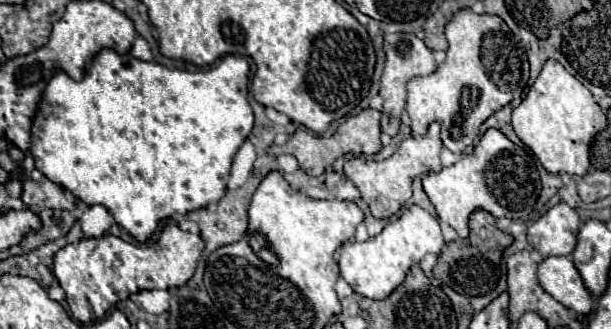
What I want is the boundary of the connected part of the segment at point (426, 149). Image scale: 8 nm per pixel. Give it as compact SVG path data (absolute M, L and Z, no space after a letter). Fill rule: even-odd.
M432 122L428 132L422 138L406 138L400 148L386 160L366 160L364 158L352 158L344 164L344 174L348 180L354 182L354 186L360 190L362 200L368 204L370 212L374 218L388 218L394 216L400 206L412 196L412 180L416 176L442 170L440 162L440 150L442 150L442 140L440 140L440 126L438 122Z

